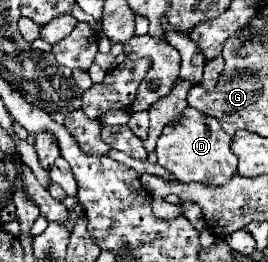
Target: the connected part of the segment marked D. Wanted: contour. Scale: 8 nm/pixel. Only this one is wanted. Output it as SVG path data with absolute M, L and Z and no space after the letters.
M188 108L178 124L168 124L156 142L158 164L180 182L198 182L206 186L222 186L236 174L238 158L230 148L232 138L220 128L218 120Z

